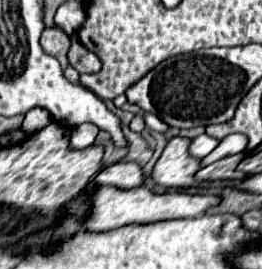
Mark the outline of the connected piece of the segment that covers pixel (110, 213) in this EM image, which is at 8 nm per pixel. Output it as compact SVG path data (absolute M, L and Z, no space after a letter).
M99 186L93 196L93 212L91 218L85 222L85 228L89 232L105 232L115 230L127 224L153 224L161 220L173 220L173 218L195 218L205 214L209 208L217 206L221 202L221 196L203 196L203 194L187 194L187 192L151 192L145 186L123 190L115 186Z

